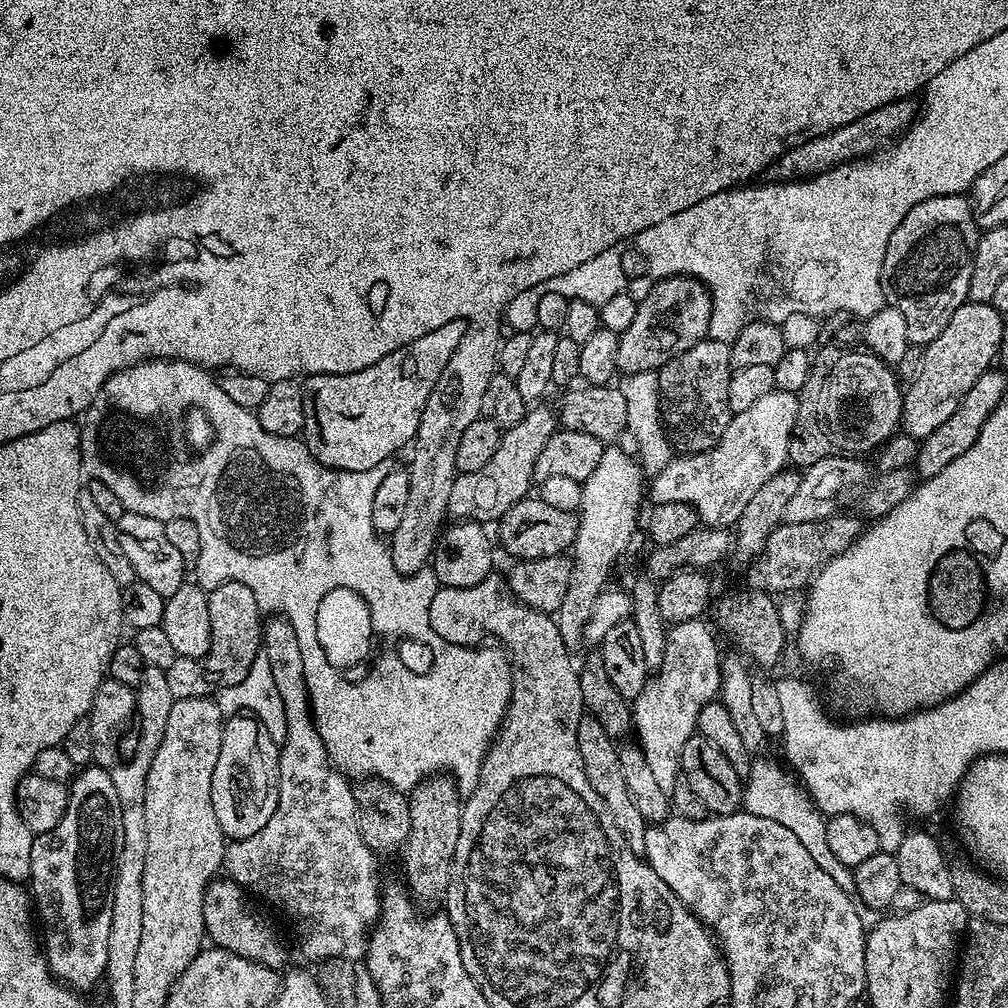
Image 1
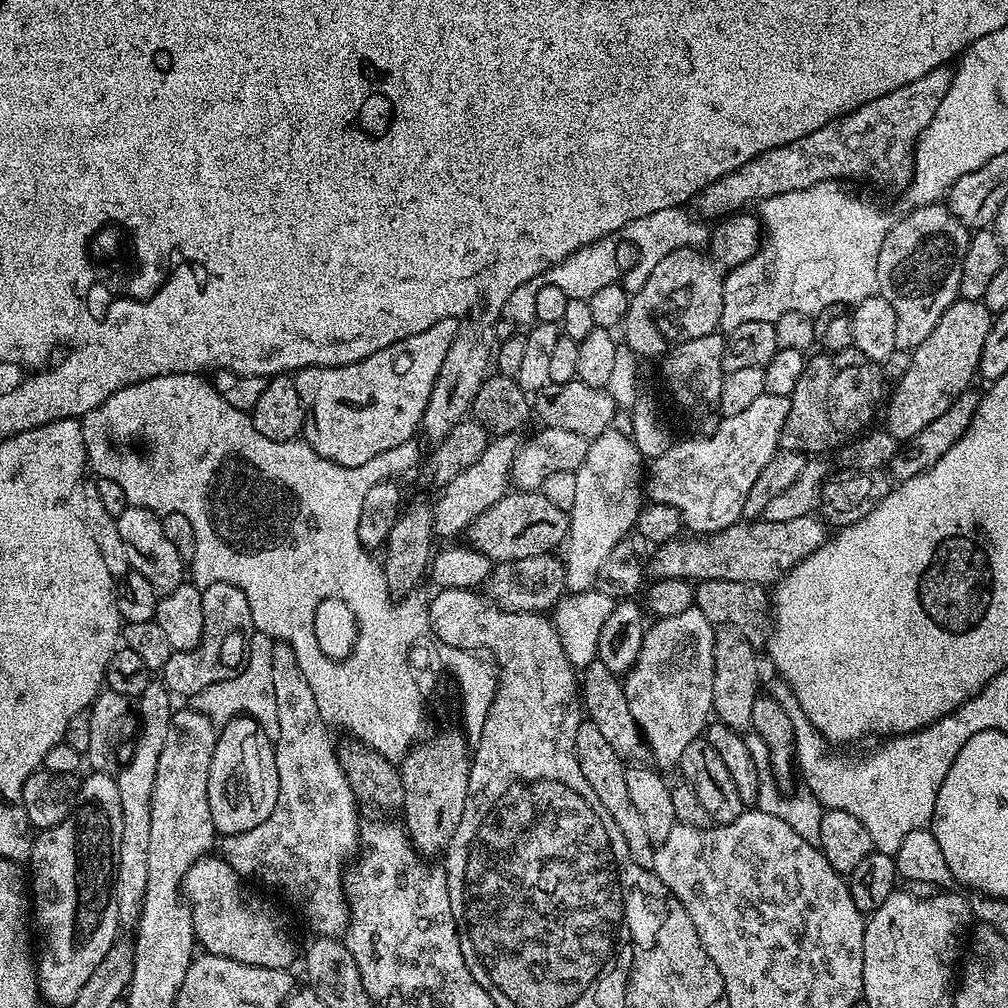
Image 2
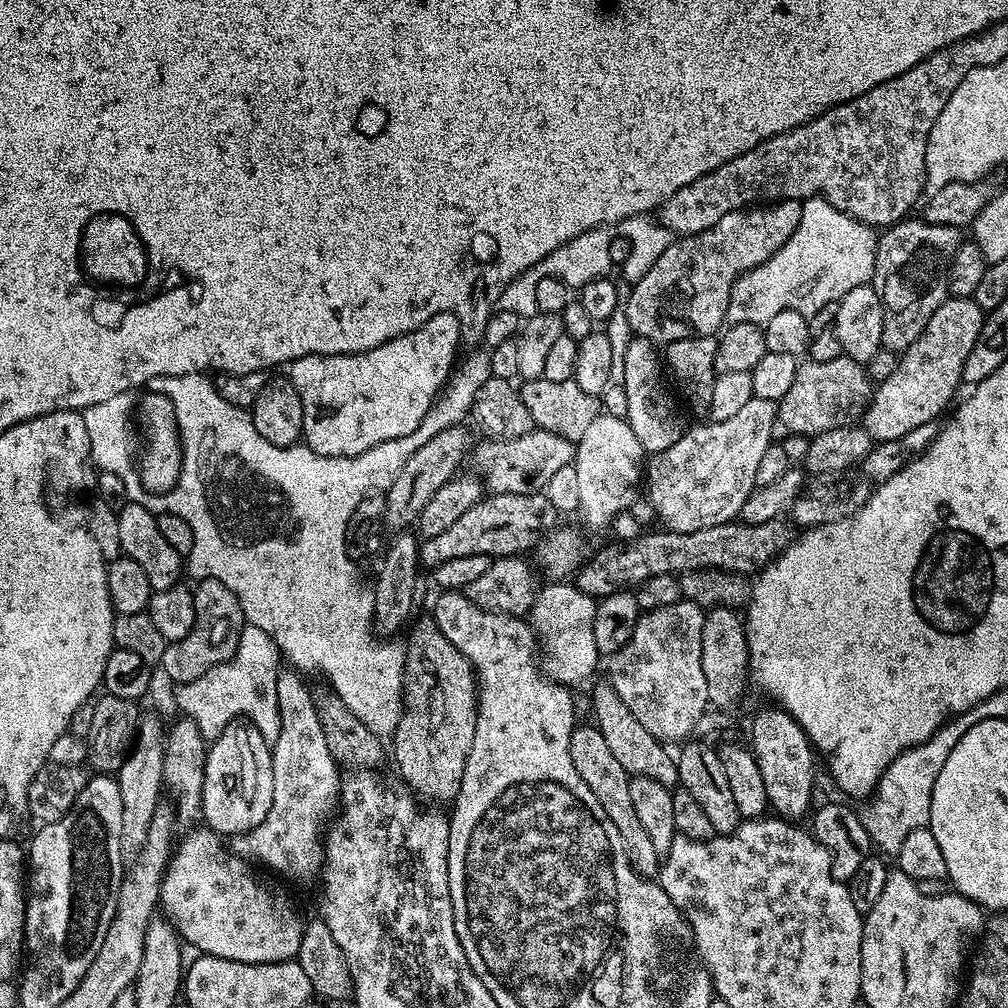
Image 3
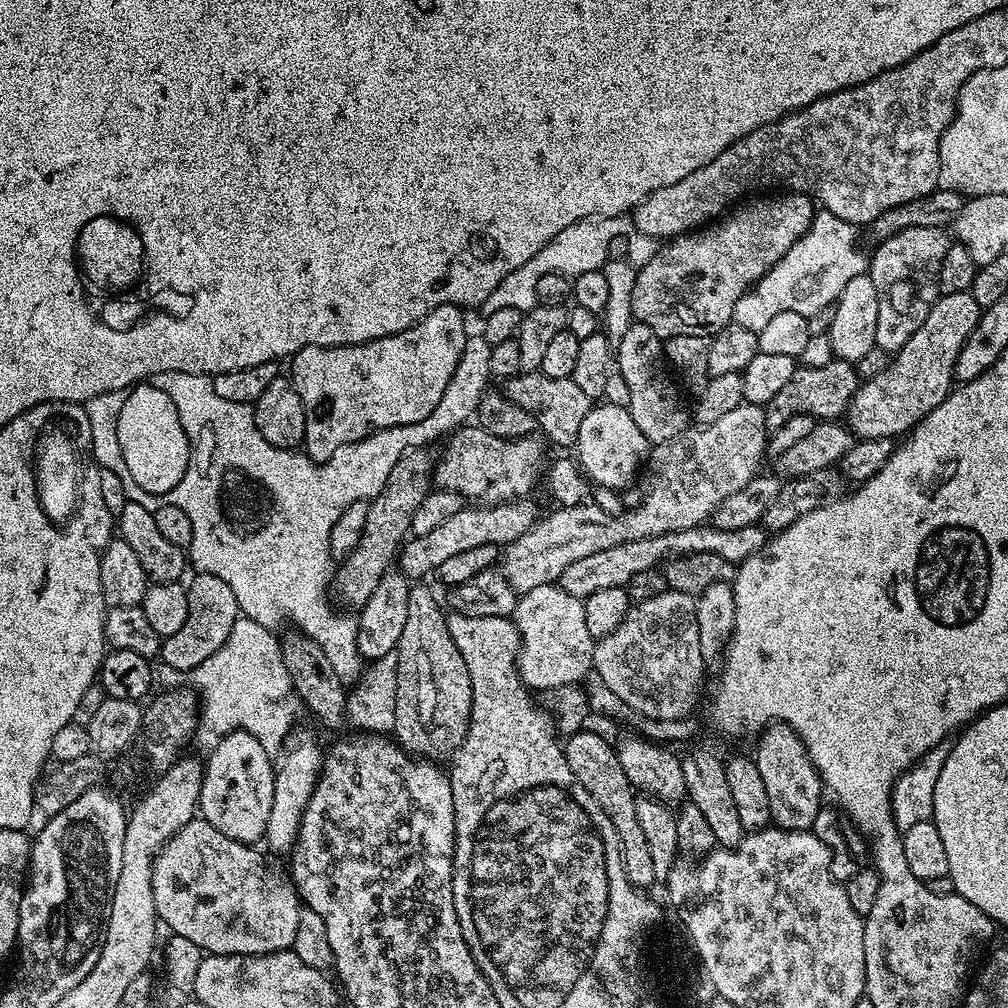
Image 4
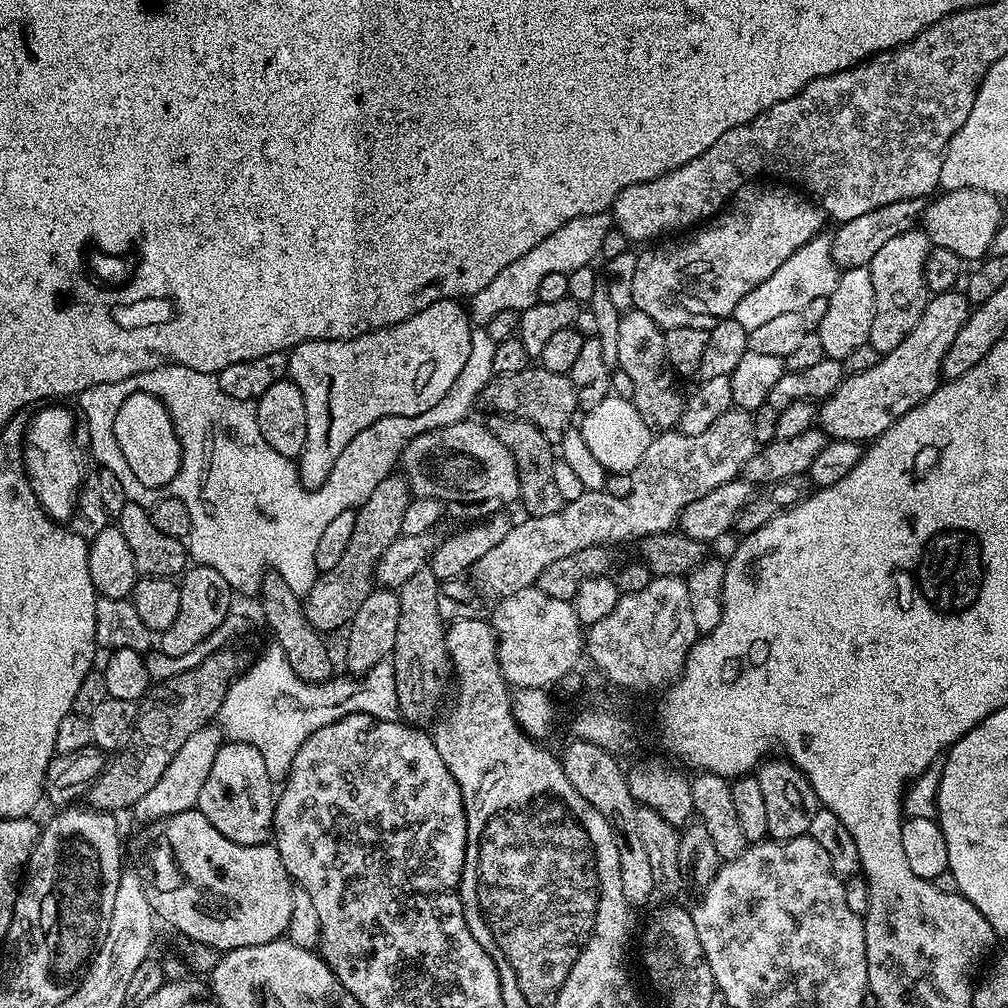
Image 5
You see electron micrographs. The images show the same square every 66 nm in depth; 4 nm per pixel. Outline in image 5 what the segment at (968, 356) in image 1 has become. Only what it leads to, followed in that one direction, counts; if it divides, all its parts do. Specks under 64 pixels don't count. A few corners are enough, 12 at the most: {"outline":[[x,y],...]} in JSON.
{"outline":[[963,291],[935,293],[878,366],[822,401],[833,440],[871,442],[942,383],[966,326]]}

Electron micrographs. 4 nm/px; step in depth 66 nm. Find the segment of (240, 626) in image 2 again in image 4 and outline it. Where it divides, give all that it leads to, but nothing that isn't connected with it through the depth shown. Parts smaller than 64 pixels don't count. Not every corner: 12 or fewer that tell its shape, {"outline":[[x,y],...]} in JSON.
{"outline":[[214,574],[193,575],[178,634],[159,659],[181,674],[230,638],[242,606]]}

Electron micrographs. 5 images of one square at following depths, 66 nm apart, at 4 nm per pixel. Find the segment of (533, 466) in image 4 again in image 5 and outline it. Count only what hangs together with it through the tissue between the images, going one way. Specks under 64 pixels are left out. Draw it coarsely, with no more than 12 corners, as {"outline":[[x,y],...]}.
{"outline":[[472,418],[418,434],[398,464],[460,522],[520,499],[514,458]]}

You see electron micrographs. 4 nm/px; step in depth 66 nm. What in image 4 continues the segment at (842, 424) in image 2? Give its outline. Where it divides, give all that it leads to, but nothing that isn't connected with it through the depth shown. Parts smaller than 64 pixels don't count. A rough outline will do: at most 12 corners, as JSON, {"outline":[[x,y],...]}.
{"outline":[[833,358],[797,367],[763,405],[769,433],[795,416],[839,421],[858,387]]}

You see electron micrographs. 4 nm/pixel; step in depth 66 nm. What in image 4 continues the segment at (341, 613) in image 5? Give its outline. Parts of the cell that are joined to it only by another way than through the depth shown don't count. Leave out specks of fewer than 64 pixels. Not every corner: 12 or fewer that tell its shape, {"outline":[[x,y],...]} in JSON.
{"outline":[[427,447],[398,459],[371,497],[334,596],[364,607],[434,484]]}

